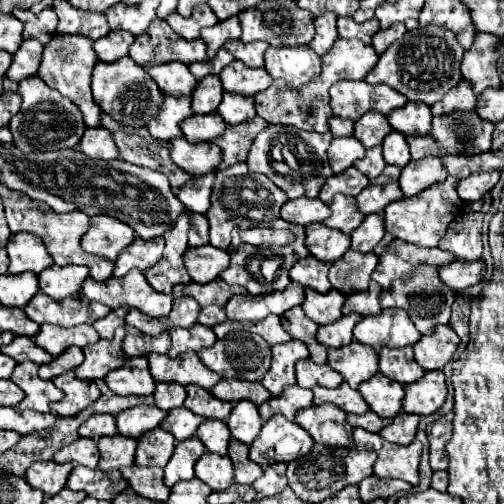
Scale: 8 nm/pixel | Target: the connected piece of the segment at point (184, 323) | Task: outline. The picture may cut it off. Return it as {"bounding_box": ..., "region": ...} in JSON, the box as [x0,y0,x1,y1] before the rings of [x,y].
{"bounding_box":[172,298,200,328],"region":[[[178,298],[172,308],[172,328],[176,326],[188,328],[196,324],[198,314],[200,314],[200,306],[194,298]]]}

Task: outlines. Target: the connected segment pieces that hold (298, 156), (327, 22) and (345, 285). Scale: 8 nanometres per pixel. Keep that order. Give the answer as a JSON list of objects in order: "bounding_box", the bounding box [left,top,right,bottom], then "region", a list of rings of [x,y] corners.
[{"bounding_box":[246,124,332,198],"region":[[[270,124],[254,138],[254,144],[248,152],[246,162],[248,162],[248,168],[252,168],[252,172],[266,174],[290,198],[300,198],[300,196],[316,198],[324,180],[332,176],[332,168],[326,156],[330,142],[332,142],[330,132],[316,134],[316,132],[306,132],[294,126]]]},{"bounding_box":[308,12,338,56],"region":[[[324,12],[318,18],[314,18],[314,26],[316,26],[316,36],[314,40],[308,44],[318,56],[324,56],[324,52],[328,52],[328,48],[332,48],[334,40],[338,38],[336,32],[336,14],[334,12]]]},{"bounding_box":[330,250,378,296],"region":[[[348,250],[340,260],[330,266],[330,282],[344,296],[360,290],[368,290],[370,274],[378,264],[378,256],[374,252],[360,254]]]}]

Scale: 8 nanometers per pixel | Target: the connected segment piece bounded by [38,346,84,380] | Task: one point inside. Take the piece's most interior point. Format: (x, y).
(69, 359)

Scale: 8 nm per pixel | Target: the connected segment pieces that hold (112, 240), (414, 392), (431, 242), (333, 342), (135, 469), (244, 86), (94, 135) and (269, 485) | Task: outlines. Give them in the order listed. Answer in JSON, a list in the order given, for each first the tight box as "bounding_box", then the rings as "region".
[{"bounding_box":[82,214,134,262],"region":[[[98,214],[92,216],[90,220],[90,228],[82,240],[82,248],[90,254],[104,256],[114,262],[116,256],[128,244],[132,244],[132,240],[134,240],[134,230],[128,228],[128,224],[106,214]]]},{"bounding_box":[402,370,446,414],"region":[[[440,370],[426,372],[420,380],[404,386],[406,396],[402,400],[402,410],[408,414],[432,414],[442,408],[446,400],[446,382]]]},{"bounding_box":[384,176,462,246],"region":[[[450,176],[446,182],[432,184],[426,190],[422,190],[418,196],[402,198],[398,202],[388,204],[384,210],[384,220],[386,220],[386,230],[394,234],[400,240],[420,244],[420,246],[438,246],[440,238],[444,236],[450,220],[460,212],[462,200],[456,194],[456,184],[458,180]]]},{"bounding_box":[318,314,360,348],"region":[[[348,314],[342,316],[340,320],[336,320],[334,324],[326,324],[318,328],[318,340],[326,346],[326,348],[336,348],[336,346],[346,346],[352,342],[352,328],[354,324],[360,320],[358,314]]]},{"bounding_box":[120,466,170,502],"region":[[[128,466],[120,468],[124,480],[128,486],[144,498],[166,502],[170,496],[170,488],[164,484],[164,472],[160,468],[140,468],[140,466]]]},{"bounding_box":[220,60,272,96],"region":[[[238,60],[220,72],[220,80],[226,92],[242,96],[254,96],[272,84],[272,76],[266,72],[266,68],[248,68]]]},{"bounding_box":[76,126,118,160],"region":[[[104,126],[86,128],[86,132],[76,148],[90,158],[100,158],[100,160],[116,160],[118,158],[118,148],[112,138],[112,132],[106,130]]]},{"bounding_box":[252,464,286,498],"region":[[[268,464],[264,476],[258,478],[252,486],[256,490],[256,498],[266,498],[282,492],[286,488],[286,464]]]}]

